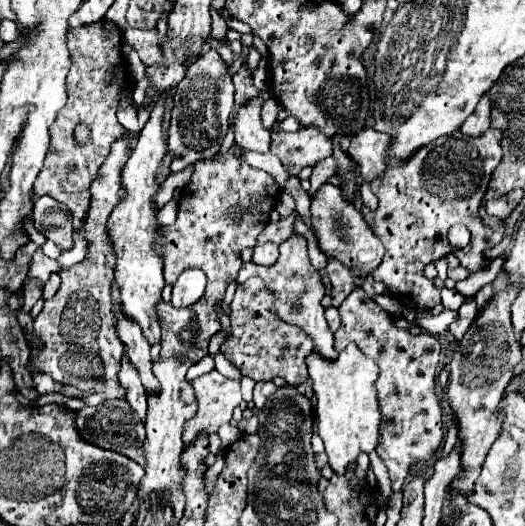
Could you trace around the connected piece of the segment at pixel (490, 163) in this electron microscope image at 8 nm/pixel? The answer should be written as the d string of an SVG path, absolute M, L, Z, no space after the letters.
M488 128L482 136L466 136L460 130L456 134L446 134L416 150L404 162L392 160L386 172L372 182L372 192L378 196L378 210L374 220L374 232L380 236L386 254L384 262L372 272L376 280L382 280L404 306L434 308L440 304L439 290L432 280L424 278L424 266L440 260L442 256L454 252L454 246L448 242L448 230L454 224L464 224L472 238L466 248L462 248L462 264L470 274L486 270L488 258L484 252L492 244L492 230L482 222L478 210L486 194L490 174L500 164L502 146L500 130Z

